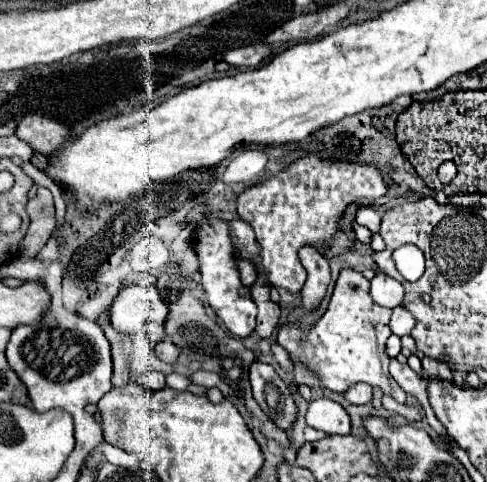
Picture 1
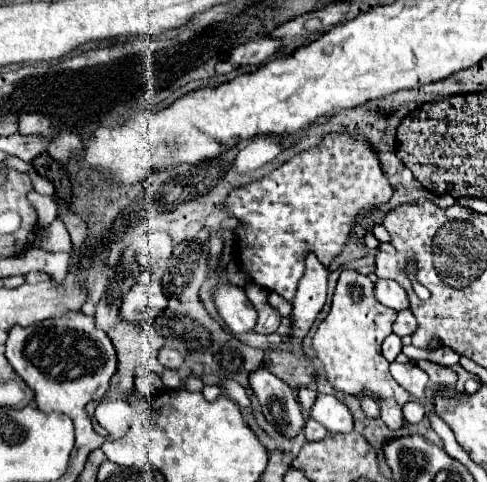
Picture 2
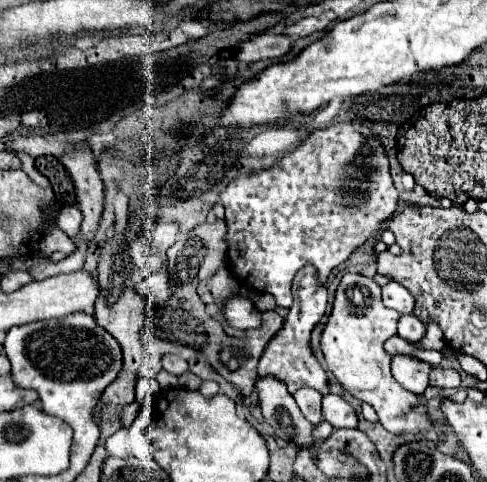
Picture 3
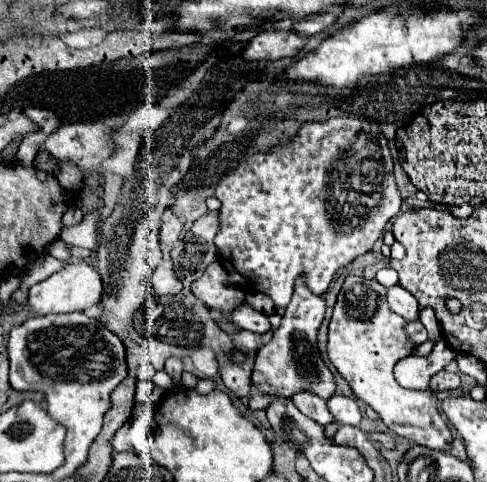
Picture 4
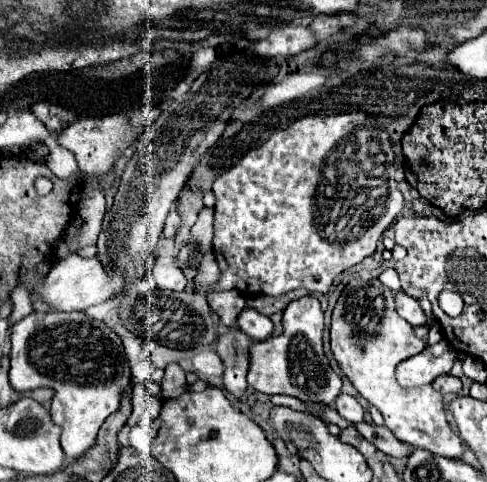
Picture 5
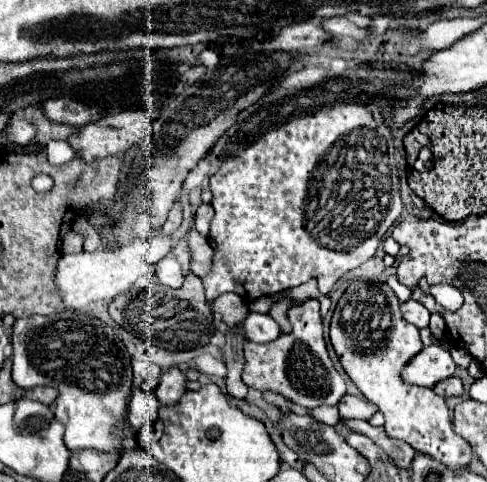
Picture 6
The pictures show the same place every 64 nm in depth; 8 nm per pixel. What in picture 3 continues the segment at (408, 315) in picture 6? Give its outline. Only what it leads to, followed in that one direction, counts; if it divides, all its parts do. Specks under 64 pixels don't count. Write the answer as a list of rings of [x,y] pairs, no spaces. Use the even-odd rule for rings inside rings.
[[[388,282],[382,286],[382,302],[388,308],[398,310],[400,314],[412,314],[412,308],[414,308],[412,294],[398,282]]]

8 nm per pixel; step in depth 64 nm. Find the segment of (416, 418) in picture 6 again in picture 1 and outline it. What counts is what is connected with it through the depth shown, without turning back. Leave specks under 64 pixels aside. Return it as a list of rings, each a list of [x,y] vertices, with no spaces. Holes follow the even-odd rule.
[[[350,268],[340,270],[340,278],[322,318],[308,330],[302,330],[298,320],[286,320],[278,328],[278,344],[290,352],[294,364],[310,370],[332,392],[344,392],[356,382],[366,382],[382,388],[382,392],[396,402],[406,402],[406,392],[394,392],[396,386],[388,372],[390,360],[382,350],[382,340],[386,338],[386,332],[382,334],[382,330],[388,326],[392,310],[374,304],[368,288],[370,282],[360,272]]]

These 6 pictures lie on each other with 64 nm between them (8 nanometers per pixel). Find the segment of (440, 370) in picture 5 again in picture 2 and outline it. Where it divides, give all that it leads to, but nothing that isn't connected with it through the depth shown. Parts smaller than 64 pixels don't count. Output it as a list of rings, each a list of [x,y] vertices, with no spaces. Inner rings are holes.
[[[392,362],[390,364],[390,372],[392,378],[416,400],[424,400],[426,398],[426,388],[428,388],[428,374],[424,370],[420,370],[418,366],[412,364],[400,364],[400,362]]]

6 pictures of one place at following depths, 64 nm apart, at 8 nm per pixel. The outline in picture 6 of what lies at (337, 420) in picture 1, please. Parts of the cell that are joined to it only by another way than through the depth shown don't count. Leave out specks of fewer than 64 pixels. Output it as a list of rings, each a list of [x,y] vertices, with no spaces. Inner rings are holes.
[[[346,394],[338,402],[338,410],[340,410],[342,418],[362,418],[362,420],[368,420],[376,412],[376,406],[366,402],[366,400],[362,400],[362,398]]]

